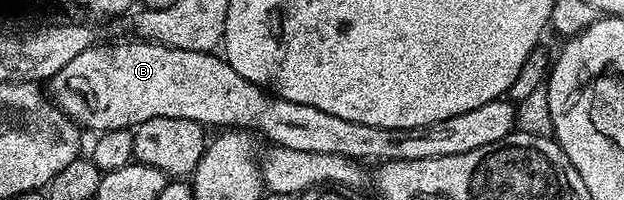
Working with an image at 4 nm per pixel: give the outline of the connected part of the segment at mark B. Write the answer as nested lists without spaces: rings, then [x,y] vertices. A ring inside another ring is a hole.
[[[143,39],[120,41],[117,45],[92,45],[82,51],[82,55],[70,59],[70,63],[66,63],[66,67],[62,67],[62,71],[58,71],[58,75],[54,75],[51,81],[47,82],[46,89],[51,100],[65,115],[85,130],[96,129],[97,134],[111,129],[135,127],[146,123],[146,119],[190,119],[205,127],[220,125],[216,127],[251,131],[256,135],[261,133],[268,143],[281,145],[290,151],[314,151],[314,155],[342,155],[361,163],[462,155],[465,151],[486,147],[486,143],[498,143],[498,139],[506,139],[506,135],[510,135],[517,128],[517,106],[508,99],[482,103],[482,107],[474,107],[474,111],[462,111],[462,115],[450,115],[450,119],[409,129],[350,123],[350,119],[326,115],[326,111],[318,111],[318,107],[306,107],[306,103],[290,103],[261,89],[260,86],[242,79],[242,75],[238,75],[238,71],[234,71],[234,67],[230,67],[230,63],[215,52],[171,49],[169,45],[157,45],[155,41]]]

